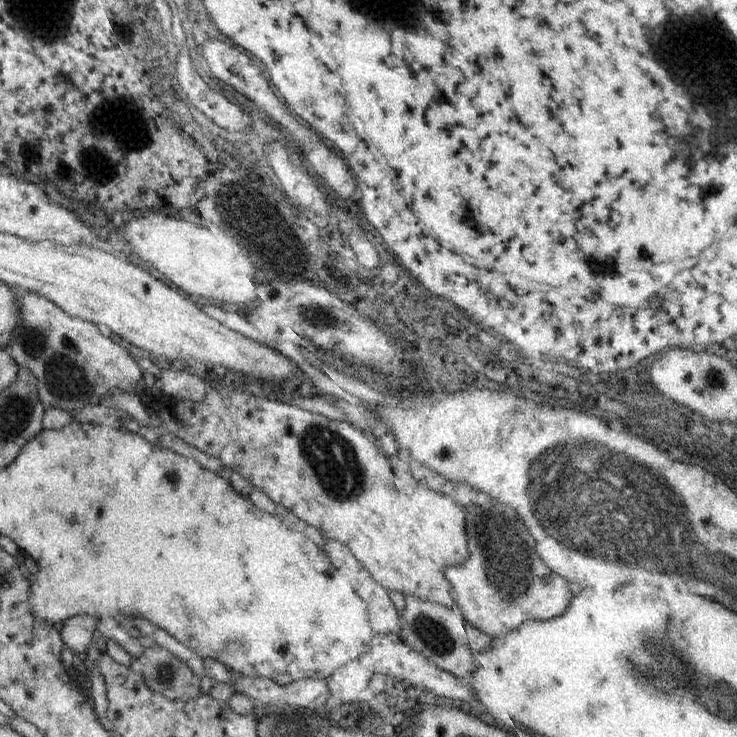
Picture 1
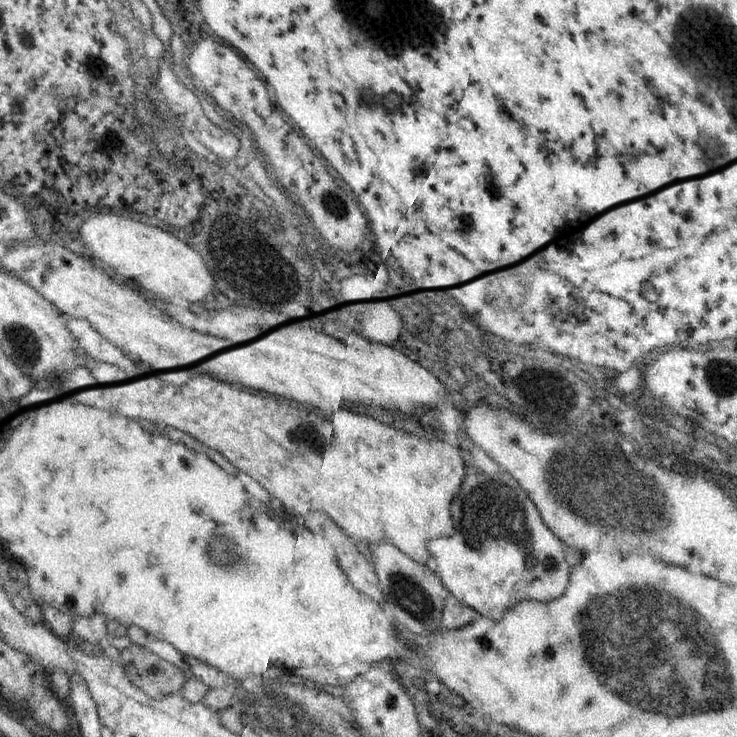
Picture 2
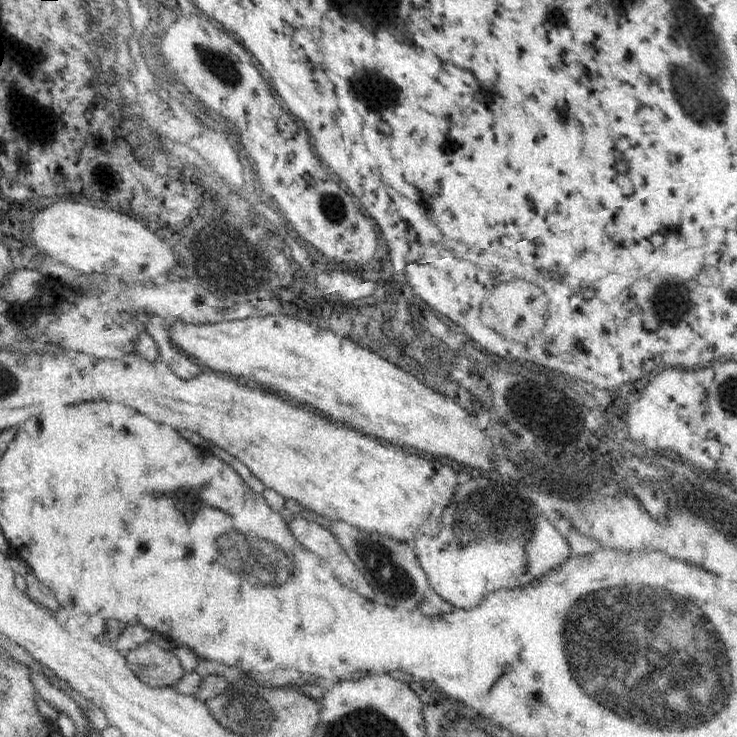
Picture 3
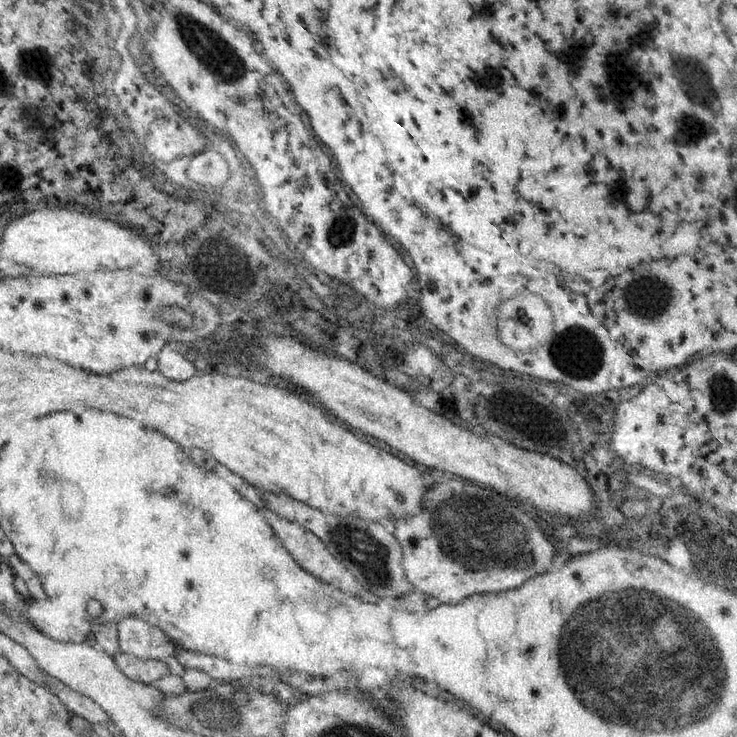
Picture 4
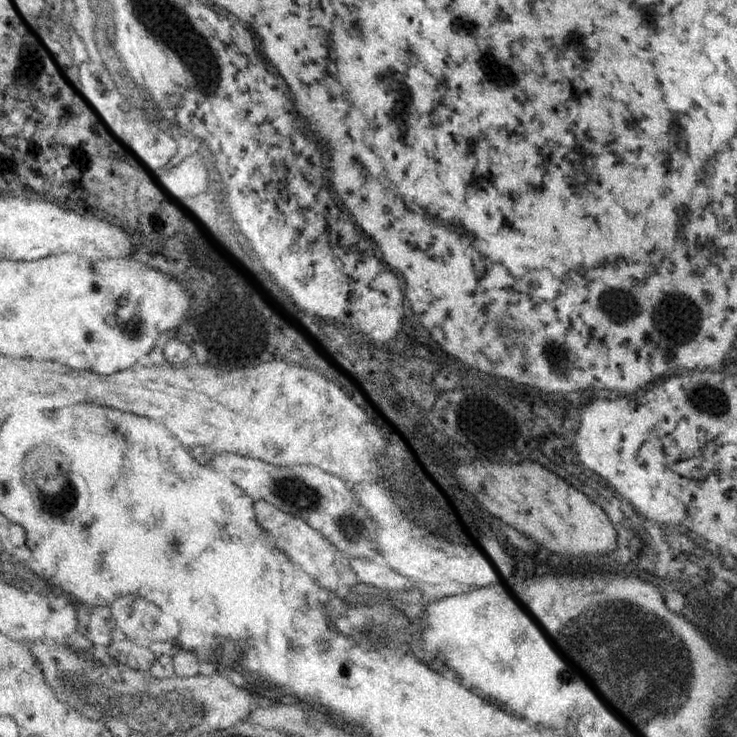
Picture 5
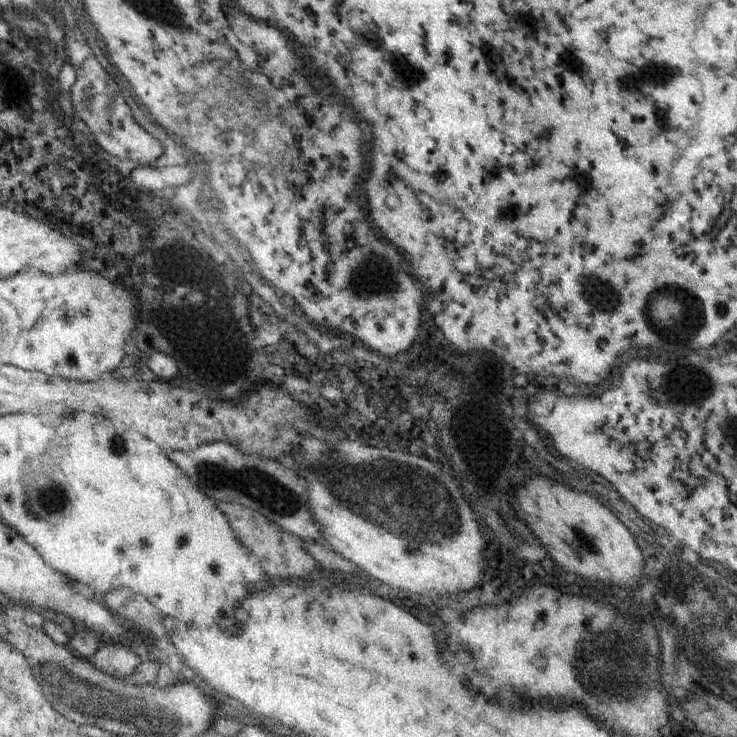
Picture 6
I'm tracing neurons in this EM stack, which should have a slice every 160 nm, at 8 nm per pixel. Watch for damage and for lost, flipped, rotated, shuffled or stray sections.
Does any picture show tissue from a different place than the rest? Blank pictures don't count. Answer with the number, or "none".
none

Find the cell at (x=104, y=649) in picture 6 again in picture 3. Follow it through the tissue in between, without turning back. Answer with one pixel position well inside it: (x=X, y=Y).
(x=158, y=668)

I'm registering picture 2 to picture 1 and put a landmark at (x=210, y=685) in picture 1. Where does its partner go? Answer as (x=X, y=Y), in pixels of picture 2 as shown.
(x=202, y=682)

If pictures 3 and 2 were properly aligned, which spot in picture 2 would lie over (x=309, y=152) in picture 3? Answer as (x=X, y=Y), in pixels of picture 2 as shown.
(x=315, y=164)

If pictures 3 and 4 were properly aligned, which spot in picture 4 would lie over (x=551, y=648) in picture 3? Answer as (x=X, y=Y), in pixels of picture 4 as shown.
(x=551, y=654)

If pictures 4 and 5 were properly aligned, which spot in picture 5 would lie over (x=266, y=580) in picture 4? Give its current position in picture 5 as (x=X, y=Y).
(x=266, y=570)

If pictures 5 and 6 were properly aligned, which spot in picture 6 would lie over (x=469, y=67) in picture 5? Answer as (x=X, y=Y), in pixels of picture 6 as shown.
(x=473, y=64)

